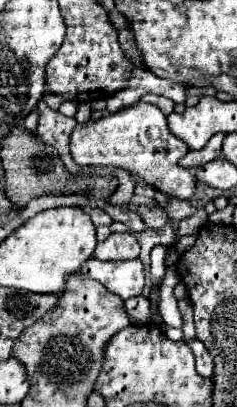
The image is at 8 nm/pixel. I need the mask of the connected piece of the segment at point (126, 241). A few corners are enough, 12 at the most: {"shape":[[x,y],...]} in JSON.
{"shape":[[111,233],[91,255],[101,261],[139,257],[133,233]]}

